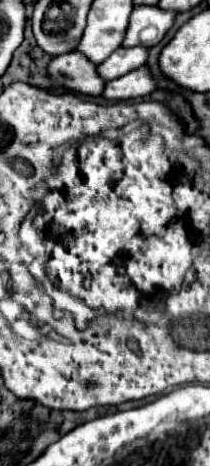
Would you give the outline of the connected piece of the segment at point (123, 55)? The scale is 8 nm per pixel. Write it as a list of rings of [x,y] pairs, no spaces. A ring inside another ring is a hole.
[[[121,46],[105,62],[99,64],[99,74],[105,80],[119,78],[119,76],[139,68],[141,64],[145,64],[147,56],[149,56],[149,48],[145,48],[145,46],[133,46],[133,48],[123,48]]]

